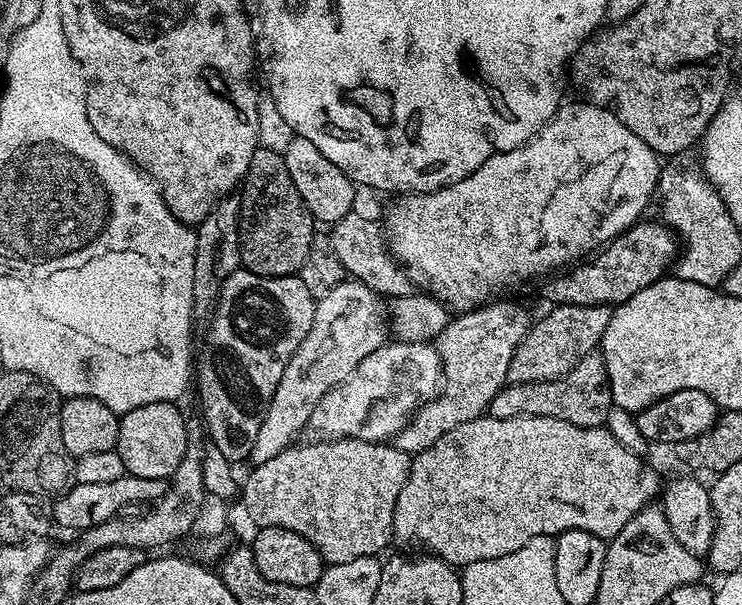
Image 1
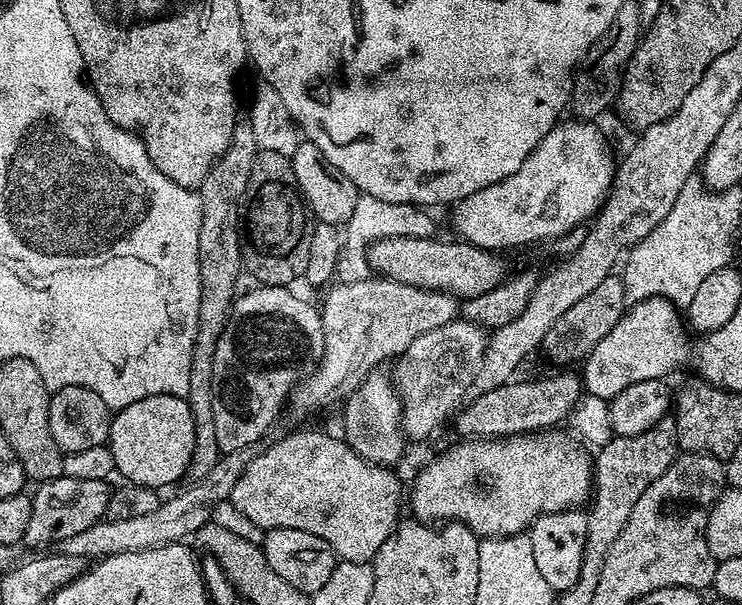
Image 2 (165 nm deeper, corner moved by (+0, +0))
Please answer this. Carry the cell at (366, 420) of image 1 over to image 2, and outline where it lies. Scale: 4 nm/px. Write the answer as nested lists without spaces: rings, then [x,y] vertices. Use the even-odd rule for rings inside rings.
[[[457,318],[446,326],[438,326],[438,330],[430,330],[430,334],[414,338],[414,342],[400,353],[395,361],[394,383],[404,407],[402,423],[409,441],[424,440],[434,435],[447,420],[449,423],[458,405],[468,396],[468,387],[482,362],[488,337],[485,329]]]

